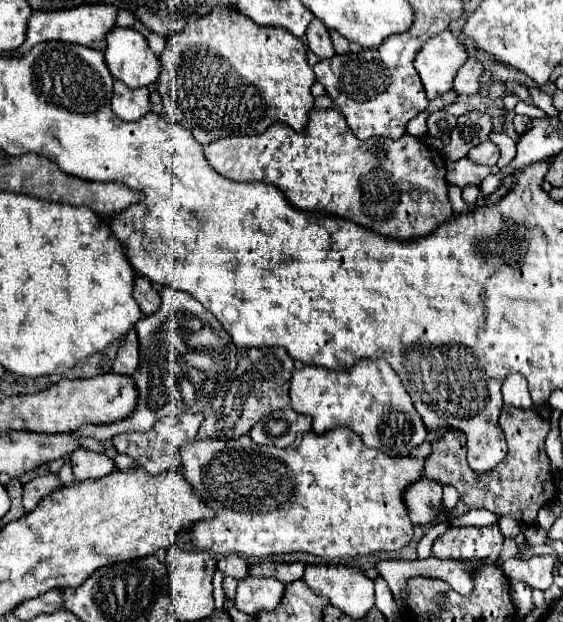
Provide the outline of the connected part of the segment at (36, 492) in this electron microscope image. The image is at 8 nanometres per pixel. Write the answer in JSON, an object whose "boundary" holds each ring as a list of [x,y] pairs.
{"boundary":[[[44,474],[44,476],[38,476],[38,478],[34,478],[32,482],[24,484],[24,492],[22,492],[24,510],[26,510],[26,512],[32,512],[44,496],[52,494],[52,492],[58,490],[60,486],[62,486],[62,482],[58,480],[56,474]]]}

